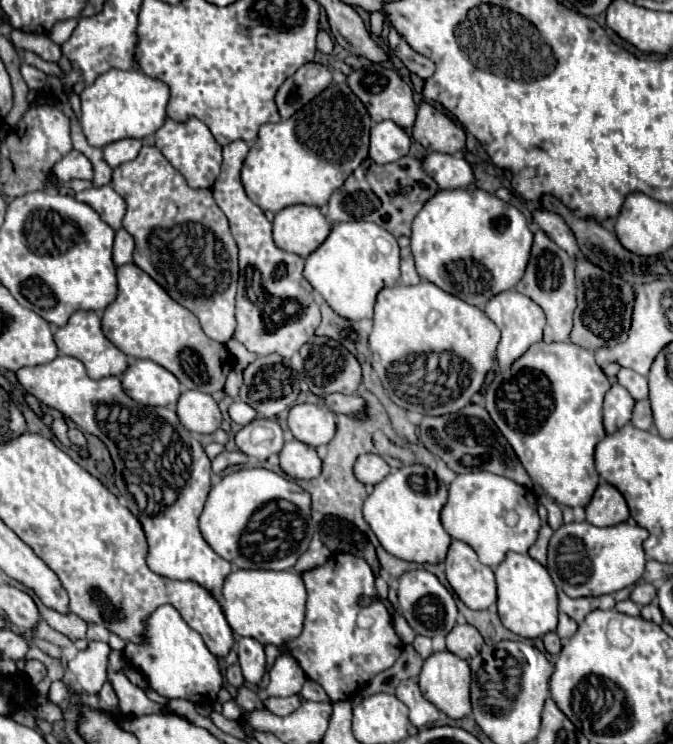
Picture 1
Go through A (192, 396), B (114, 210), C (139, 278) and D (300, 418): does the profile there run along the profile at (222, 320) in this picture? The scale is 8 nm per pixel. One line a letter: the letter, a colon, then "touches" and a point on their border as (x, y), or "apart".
A: apart
B: touches (123, 199)
C: touches (178, 302)
D: apart

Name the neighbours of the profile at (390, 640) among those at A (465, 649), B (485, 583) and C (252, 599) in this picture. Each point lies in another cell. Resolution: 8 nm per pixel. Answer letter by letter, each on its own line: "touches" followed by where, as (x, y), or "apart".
A: apart
B: apart
C: touches (304, 611)

